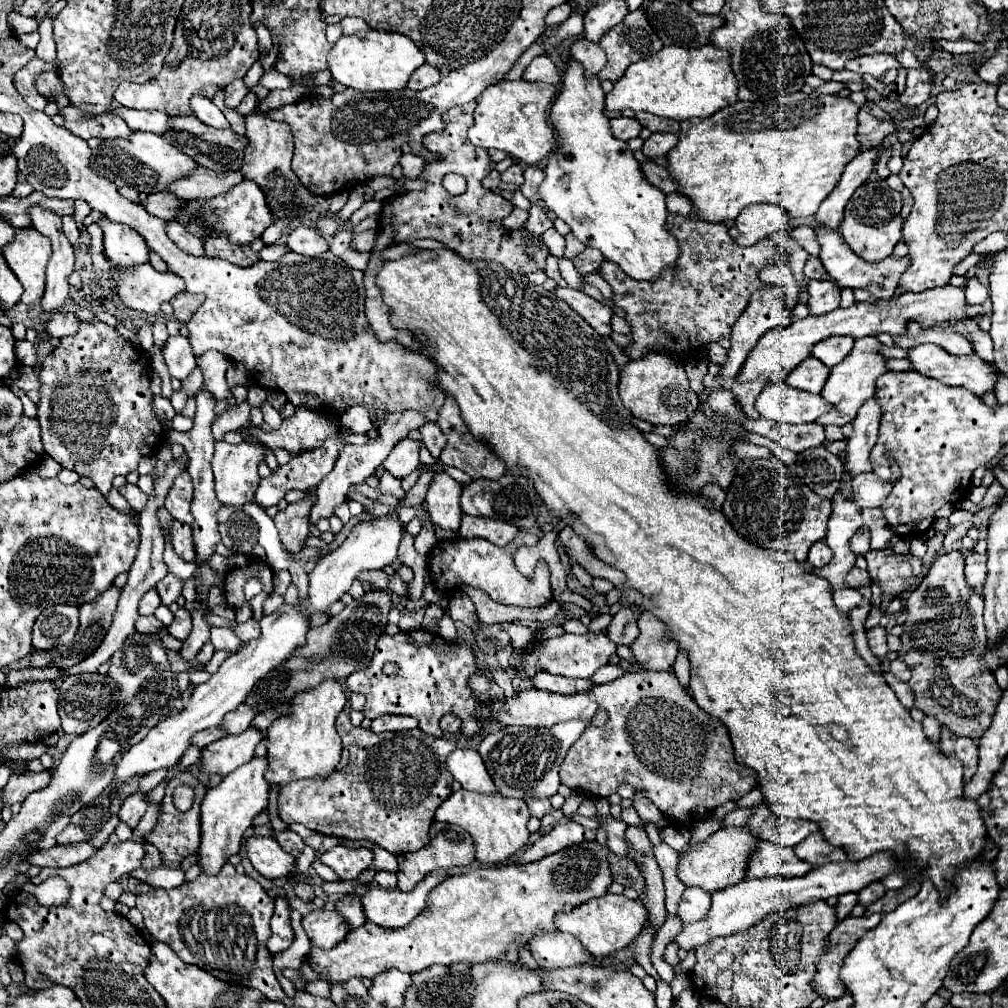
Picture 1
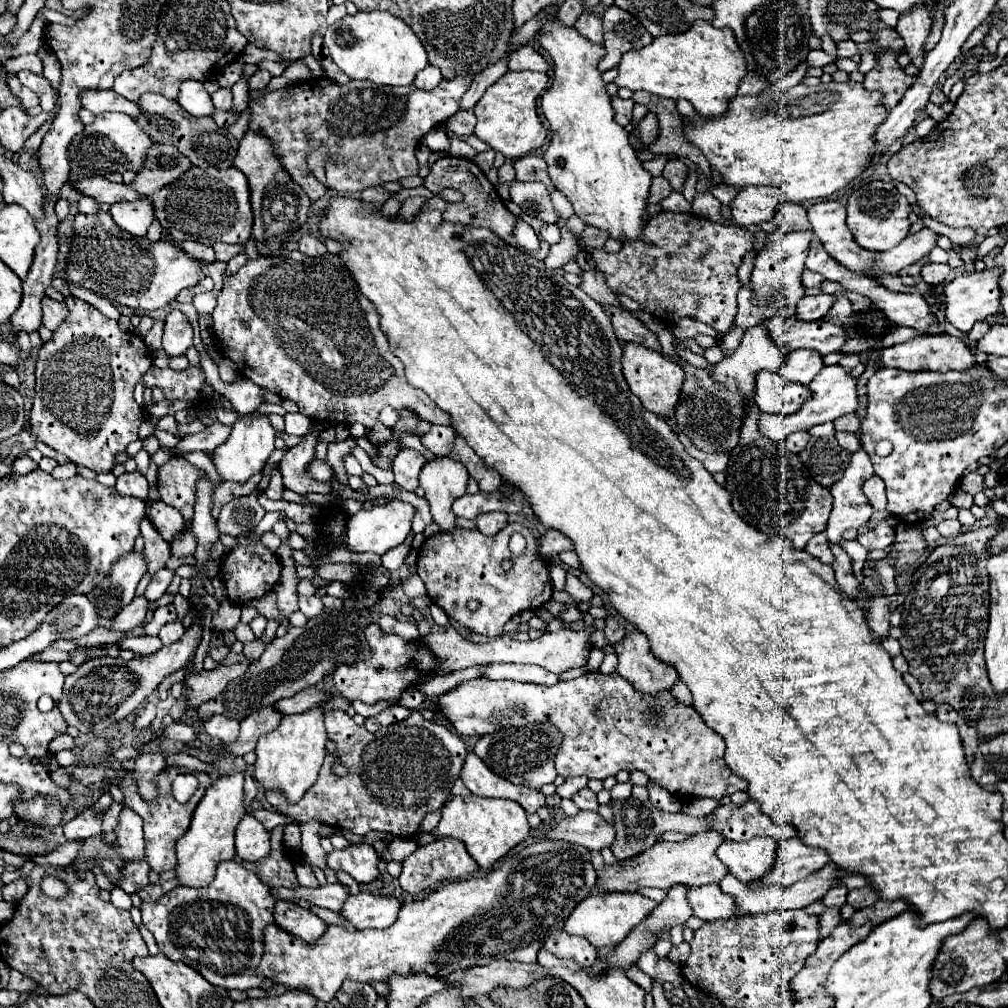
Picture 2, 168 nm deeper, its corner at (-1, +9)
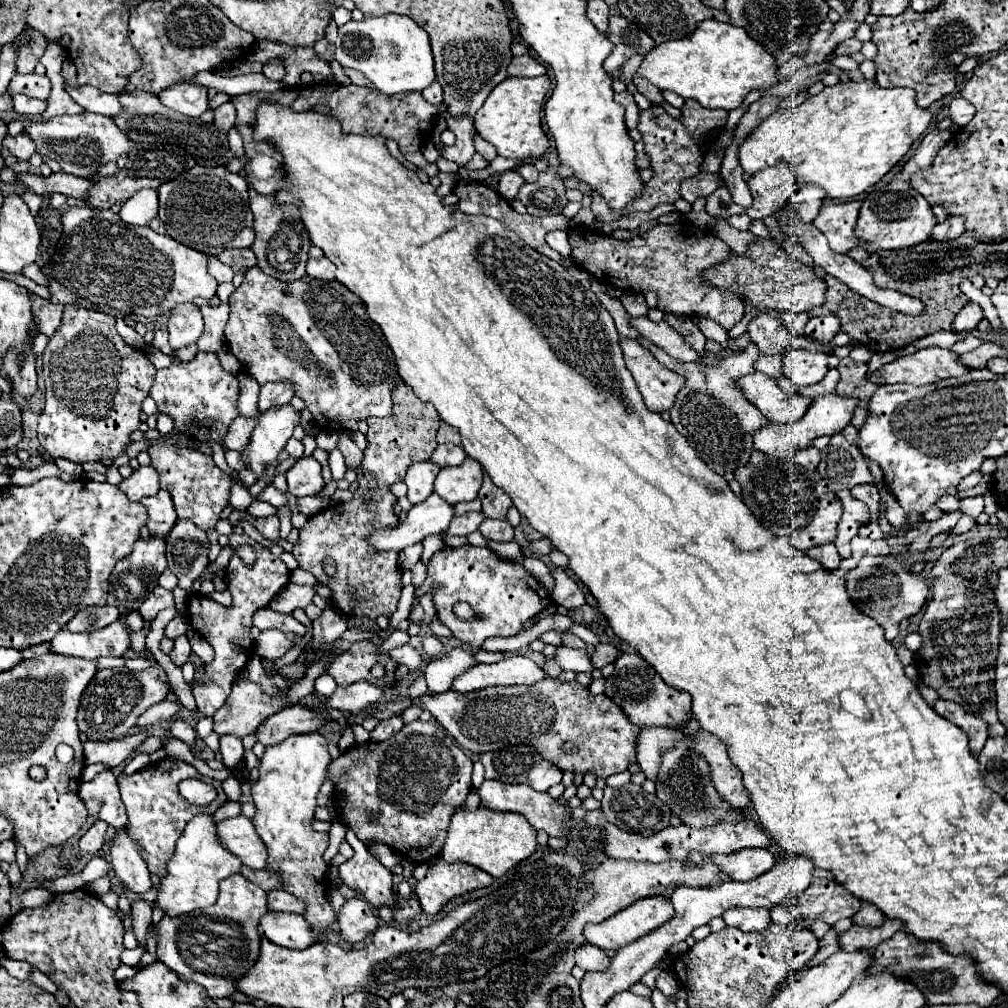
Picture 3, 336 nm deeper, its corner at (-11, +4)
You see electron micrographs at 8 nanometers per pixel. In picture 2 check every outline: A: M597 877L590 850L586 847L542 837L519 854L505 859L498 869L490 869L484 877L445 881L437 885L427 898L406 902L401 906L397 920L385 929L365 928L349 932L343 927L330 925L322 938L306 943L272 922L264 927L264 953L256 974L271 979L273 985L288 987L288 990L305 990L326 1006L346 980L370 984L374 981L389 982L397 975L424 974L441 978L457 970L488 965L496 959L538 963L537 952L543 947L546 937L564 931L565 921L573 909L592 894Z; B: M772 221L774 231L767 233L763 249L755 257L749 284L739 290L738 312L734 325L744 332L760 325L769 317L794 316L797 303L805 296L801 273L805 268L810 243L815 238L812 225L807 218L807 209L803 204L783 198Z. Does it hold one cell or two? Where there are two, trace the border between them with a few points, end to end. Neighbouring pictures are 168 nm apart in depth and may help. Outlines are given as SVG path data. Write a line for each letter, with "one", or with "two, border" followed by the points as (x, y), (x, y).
A: one
B: one

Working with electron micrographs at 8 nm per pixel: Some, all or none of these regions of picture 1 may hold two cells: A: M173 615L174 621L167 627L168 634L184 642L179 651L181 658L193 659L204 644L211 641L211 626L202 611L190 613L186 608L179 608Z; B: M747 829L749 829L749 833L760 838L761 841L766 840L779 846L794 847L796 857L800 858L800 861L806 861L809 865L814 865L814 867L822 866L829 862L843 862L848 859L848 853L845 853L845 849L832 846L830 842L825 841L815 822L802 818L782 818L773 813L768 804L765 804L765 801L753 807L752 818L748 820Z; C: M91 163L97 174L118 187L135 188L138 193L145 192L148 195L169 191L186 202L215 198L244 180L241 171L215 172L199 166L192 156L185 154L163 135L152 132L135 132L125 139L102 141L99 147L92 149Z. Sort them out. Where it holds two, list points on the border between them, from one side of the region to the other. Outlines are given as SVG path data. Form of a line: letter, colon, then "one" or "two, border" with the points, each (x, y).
A: two, border (191, 613), (192, 628), (183, 641)
B: two, border (818, 831), (813, 831), (793, 846)
C: two, border (198, 164), (191, 174), (177, 179), (167, 190)

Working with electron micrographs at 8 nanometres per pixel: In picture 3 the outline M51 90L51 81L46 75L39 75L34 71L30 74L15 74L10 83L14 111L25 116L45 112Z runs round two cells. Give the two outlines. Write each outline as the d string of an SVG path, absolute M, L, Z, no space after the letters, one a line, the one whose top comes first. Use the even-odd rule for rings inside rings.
M34 71L30 74L17 73L10 83L11 95L26 94L30 98L43 101L49 99L51 90L51 81L48 76L36 74Z
M18 93L12 95L12 102L14 111L18 112L18 115L39 115L47 109L46 101L30 98L30 96L26 96L26 94Z

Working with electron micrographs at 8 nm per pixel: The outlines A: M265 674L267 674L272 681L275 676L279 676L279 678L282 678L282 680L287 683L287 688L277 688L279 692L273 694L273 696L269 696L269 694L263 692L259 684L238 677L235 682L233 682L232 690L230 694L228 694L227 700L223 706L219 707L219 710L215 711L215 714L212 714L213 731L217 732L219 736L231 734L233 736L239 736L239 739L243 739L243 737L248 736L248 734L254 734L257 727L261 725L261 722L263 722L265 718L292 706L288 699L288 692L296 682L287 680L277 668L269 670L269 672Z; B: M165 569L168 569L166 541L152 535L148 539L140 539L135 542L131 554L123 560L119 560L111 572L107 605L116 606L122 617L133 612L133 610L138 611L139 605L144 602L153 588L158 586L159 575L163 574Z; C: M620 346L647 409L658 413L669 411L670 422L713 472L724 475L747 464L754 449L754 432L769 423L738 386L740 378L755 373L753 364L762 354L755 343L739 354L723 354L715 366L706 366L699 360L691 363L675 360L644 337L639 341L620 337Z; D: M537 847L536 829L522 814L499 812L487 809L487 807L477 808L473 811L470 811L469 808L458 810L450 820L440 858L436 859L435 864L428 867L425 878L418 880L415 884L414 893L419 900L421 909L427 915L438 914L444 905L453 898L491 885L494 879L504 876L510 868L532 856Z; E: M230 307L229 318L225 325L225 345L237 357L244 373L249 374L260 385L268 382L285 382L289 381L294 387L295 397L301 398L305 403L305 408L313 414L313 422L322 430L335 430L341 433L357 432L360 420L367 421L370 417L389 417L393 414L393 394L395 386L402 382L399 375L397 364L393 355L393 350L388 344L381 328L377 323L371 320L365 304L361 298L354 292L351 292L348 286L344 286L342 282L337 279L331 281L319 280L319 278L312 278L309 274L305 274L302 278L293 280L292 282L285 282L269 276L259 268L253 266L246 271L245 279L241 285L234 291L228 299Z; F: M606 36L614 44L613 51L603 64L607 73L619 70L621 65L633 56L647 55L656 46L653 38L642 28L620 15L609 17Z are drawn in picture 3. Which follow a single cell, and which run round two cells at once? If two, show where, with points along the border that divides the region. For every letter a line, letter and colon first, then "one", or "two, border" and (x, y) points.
A: one
B: one
C: two, border (637, 341), (658, 361), (684, 378), (685, 382), (676, 393), (669, 411)
D: two, border (440, 858), (450, 862), (462, 860), (470, 863), (486, 871), (493, 879)
E: one
F: one

